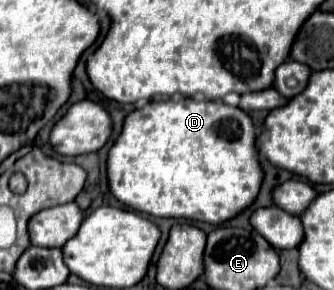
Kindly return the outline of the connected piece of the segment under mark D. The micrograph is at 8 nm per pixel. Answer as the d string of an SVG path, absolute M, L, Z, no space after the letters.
M183 98L183 100L159 100L159 102L149 102L143 108L137 108L133 112L129 112L123 120L123 130L117 136L117 140L111 144L109 152L107 152L107 180L109 180L109 190L111 194L125 206L155 216L155 218L185 218L185 220L195 220L195 222L209 222L213 226L233 218L237 212L245 210L257 196L261 180L263 180L263 172L257 160L257 150L253 146L253 138L255 138L255 128L251 118L241 110L241 108L231 108L227 104L223 104L221 100L193 100L193 98Z

